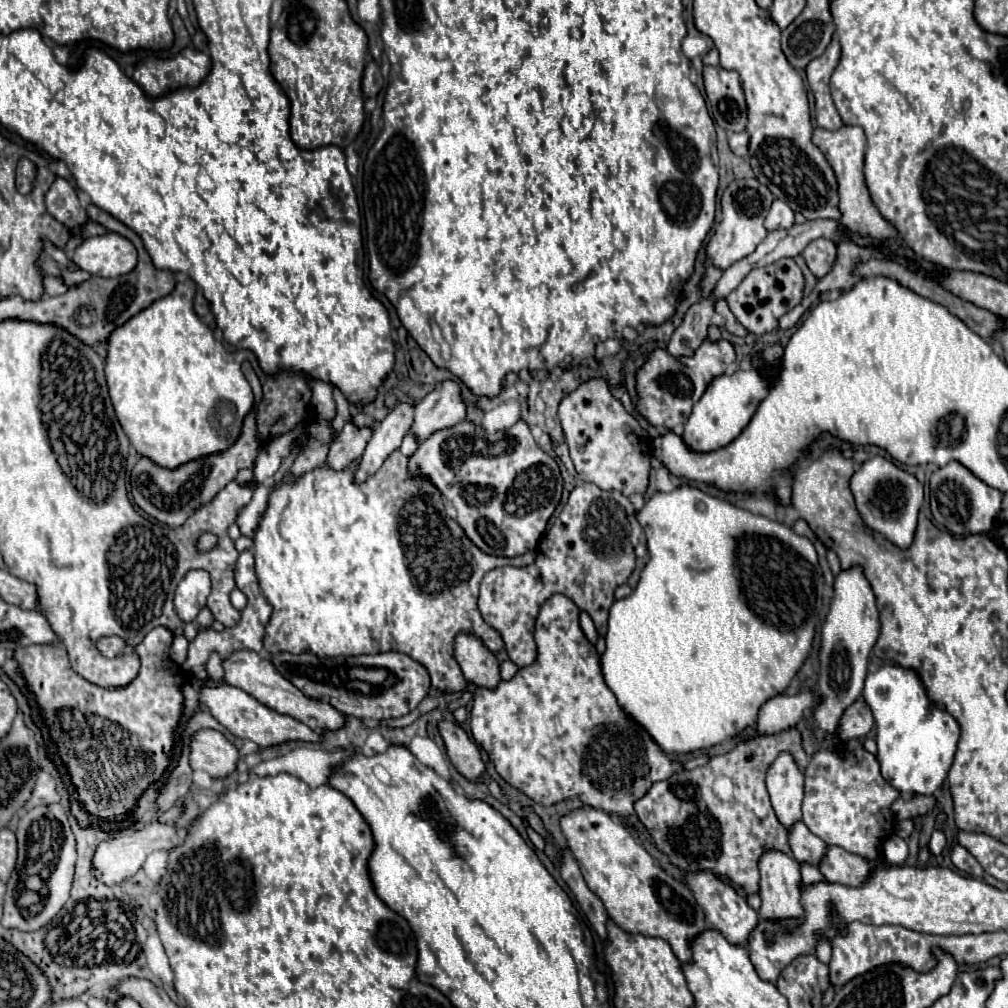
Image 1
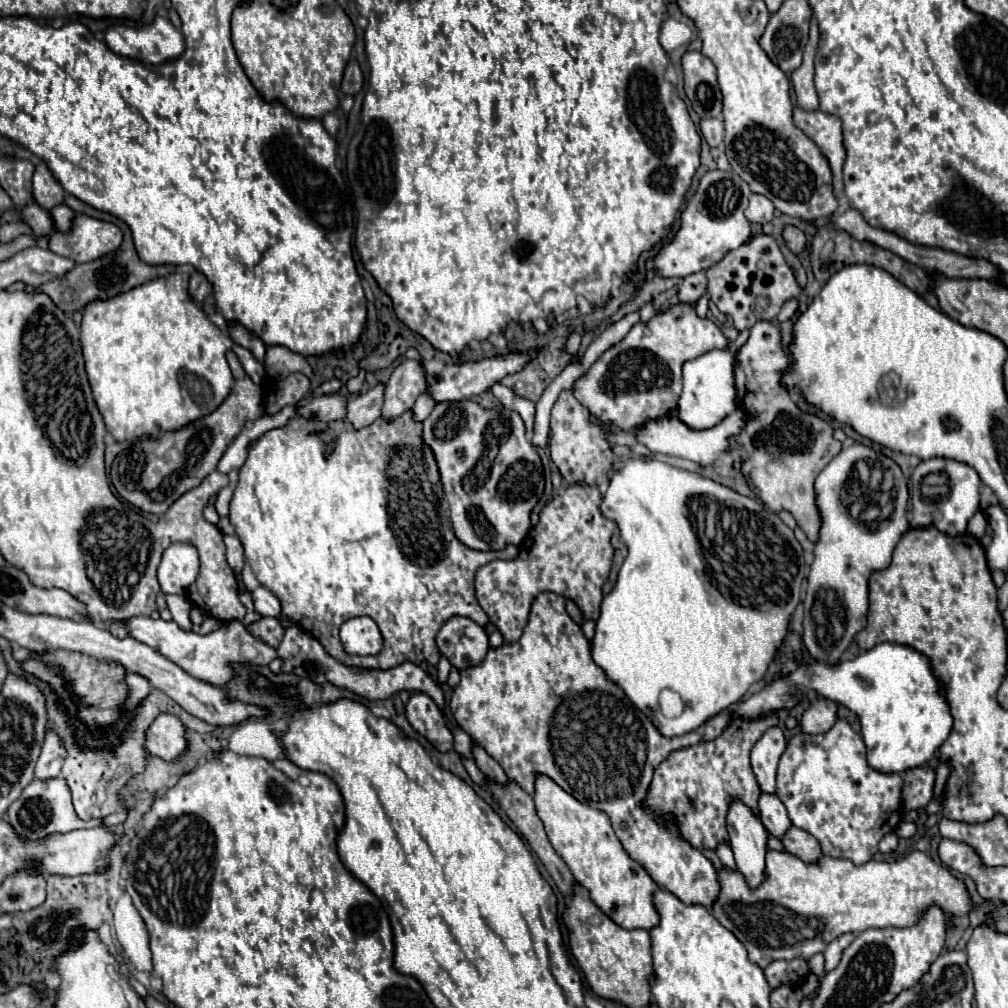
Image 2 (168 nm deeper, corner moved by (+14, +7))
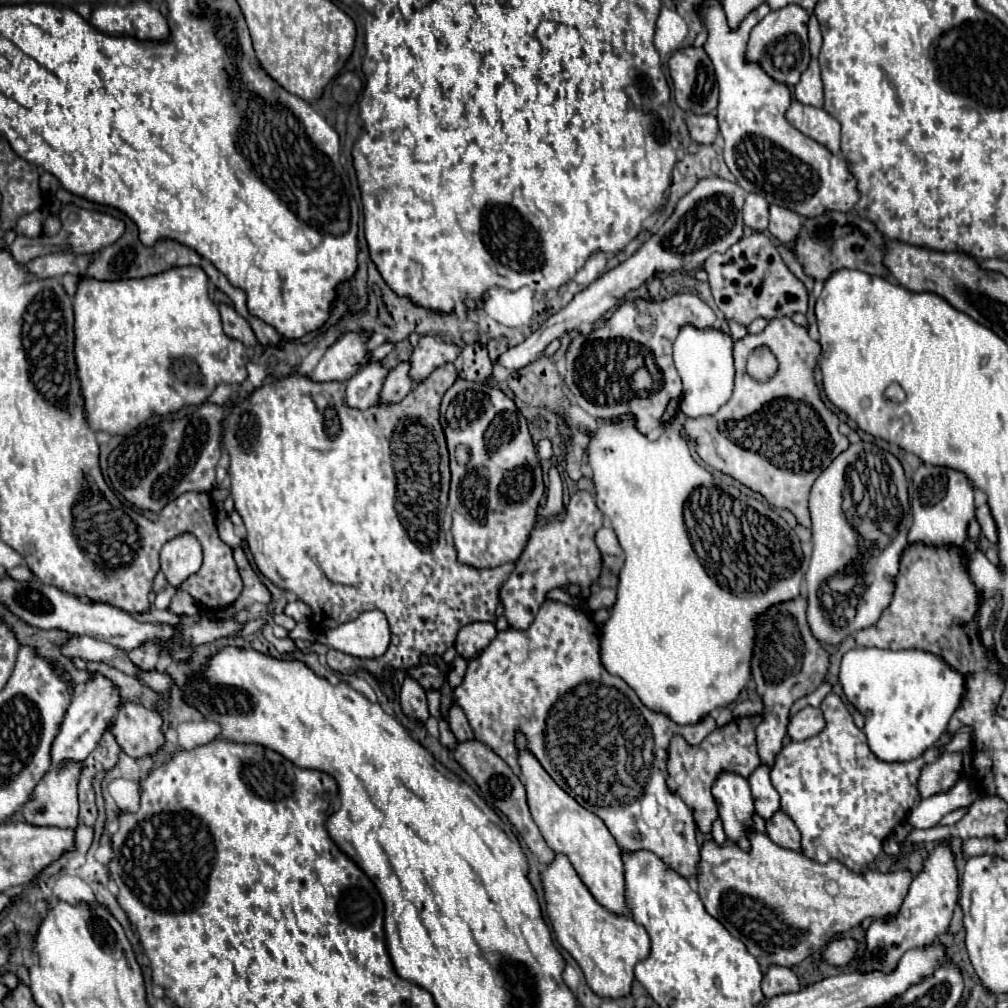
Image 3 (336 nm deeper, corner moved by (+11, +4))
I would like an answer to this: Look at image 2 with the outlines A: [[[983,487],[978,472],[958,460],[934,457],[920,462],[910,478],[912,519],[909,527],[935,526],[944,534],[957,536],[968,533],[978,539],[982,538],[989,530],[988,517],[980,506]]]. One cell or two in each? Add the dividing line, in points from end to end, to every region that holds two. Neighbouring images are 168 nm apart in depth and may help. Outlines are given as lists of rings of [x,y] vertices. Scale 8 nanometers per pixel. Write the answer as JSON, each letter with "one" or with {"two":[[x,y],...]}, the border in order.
{"A":{"two":[[981,508],[967,521],[967,532]]}}

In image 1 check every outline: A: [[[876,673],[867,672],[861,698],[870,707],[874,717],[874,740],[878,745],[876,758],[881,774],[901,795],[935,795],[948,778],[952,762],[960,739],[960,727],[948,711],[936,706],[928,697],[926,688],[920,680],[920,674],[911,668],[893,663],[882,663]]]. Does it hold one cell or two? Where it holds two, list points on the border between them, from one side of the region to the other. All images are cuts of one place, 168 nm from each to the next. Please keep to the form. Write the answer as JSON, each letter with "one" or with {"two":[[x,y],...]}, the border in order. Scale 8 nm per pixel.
{"A":"one"}

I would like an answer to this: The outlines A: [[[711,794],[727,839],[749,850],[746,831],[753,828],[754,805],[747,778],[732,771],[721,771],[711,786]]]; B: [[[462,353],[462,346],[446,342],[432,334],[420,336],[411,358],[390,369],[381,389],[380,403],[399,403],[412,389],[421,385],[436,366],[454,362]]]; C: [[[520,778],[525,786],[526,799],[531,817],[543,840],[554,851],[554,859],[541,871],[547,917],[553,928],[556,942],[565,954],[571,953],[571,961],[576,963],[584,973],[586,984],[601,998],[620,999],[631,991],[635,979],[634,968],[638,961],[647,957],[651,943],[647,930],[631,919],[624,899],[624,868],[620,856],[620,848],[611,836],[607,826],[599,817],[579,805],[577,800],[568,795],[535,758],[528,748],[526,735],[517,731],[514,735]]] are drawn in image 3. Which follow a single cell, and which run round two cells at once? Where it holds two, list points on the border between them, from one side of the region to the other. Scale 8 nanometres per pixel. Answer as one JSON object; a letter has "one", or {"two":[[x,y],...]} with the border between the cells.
{"A":"one","B":{"two":[[409,360],[409,375],[418,385]]},"C":{"two":[[554,852],[562,852],[566,856],[580,880],[598,902],[617,914],[629,916]]}}

